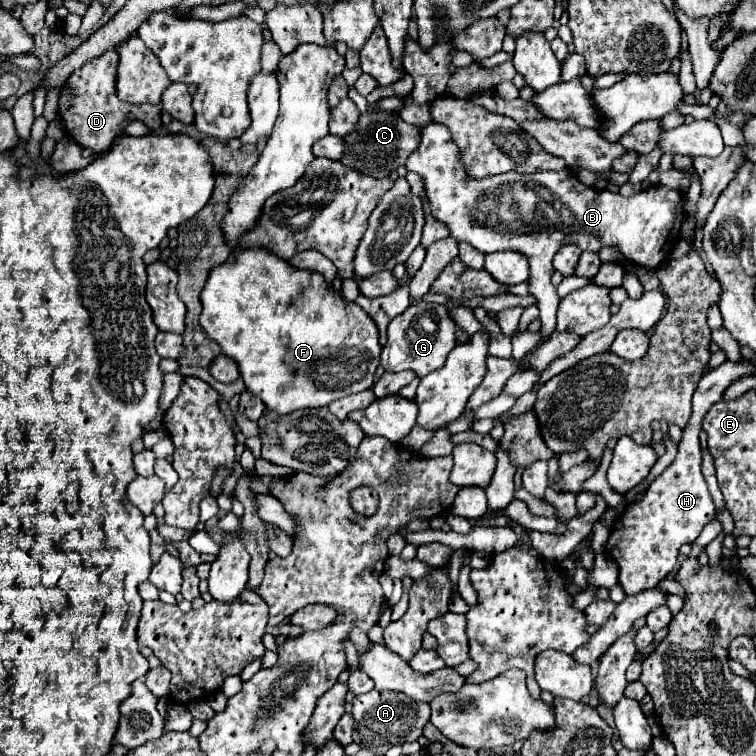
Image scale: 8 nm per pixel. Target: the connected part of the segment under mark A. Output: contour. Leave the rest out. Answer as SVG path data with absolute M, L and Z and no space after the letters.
M372 690L368 694L360 694L354 698L354 742L360 748L376 748L388 750L392 746L402 746L404 742L414 742L420 738L426 722L430 720L430 706L424 702L416 702L400 692L380 692Z

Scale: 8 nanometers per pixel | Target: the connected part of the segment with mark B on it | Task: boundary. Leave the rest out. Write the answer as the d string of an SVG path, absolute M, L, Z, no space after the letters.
M430 122L422 128L420 144L408 158L406 168L424 178L430 212L436 220L448 226L452 238L458 242L470 242L484 254L514 250L528 258L528 290L540 302L540 342L546 342L556 326L556 308L560 298L548 276L552 276L552 258L564 244L576 244L580 250L592 252L600 252L604 246L616 246L626 260L650 270L658 268L676 246L676 234L680 234L684 222L684 196L676 188L656 184L630 198L624 198L610 190L594 190L584 186L574 174L568 176L568 170L562 170L558 174L562 178L560 188L554 186L554 180L548 182L552 196L558 196L554 198L558 202L556 222L546 222L546 214L536 212L534 218L542 216L544 224L522 226L522 216L512 210L512 188L516 186L516 178L520 178L520 174L508 172L490 178L472 178L466 174L458 154L460 148L450 138L448 128L444 124Z

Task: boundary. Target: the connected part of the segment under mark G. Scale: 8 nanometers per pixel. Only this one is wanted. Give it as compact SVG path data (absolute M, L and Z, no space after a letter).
M420 302L414 306L408 306L400 316L396 316L388 326L388 342L382 348L382 360L384 370L388 372L402 372L412 370L418 378L438 370L444 366L446 356L456 346L456 322L448 316L448 310L442 304L432 302Z

